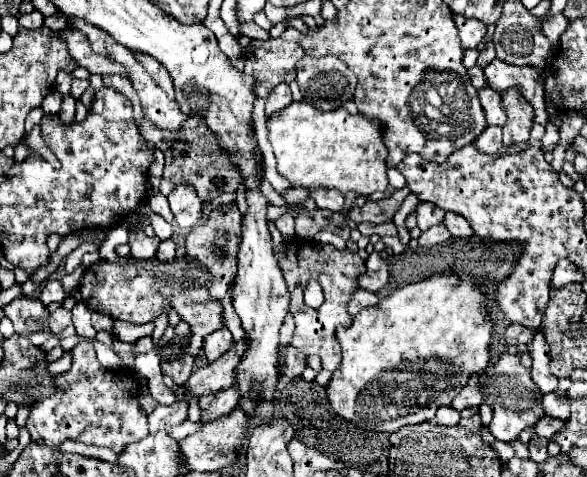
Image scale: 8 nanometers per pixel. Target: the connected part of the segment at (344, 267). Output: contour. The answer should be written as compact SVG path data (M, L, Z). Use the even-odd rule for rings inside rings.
M288 241L282 243L284 257L280 257L280 265L284 271L284 279L288 283L288 291L292 297L292 313L296 321L292 345L306 355L320 355L322 367L328 371L334 371L340 367L340 343L336 341L336 327L338 325L350 325L352 317L348 315L346 307L352 297L352 293L358 289L358 275L364 271L364 261L358 257L358 253L352 253L348 249L340 251L334 245L322 245L322 243L304 243L304 241ZM314 279L320 283L324 291L324 303L318 309L306 307L302 293L308 281Z

